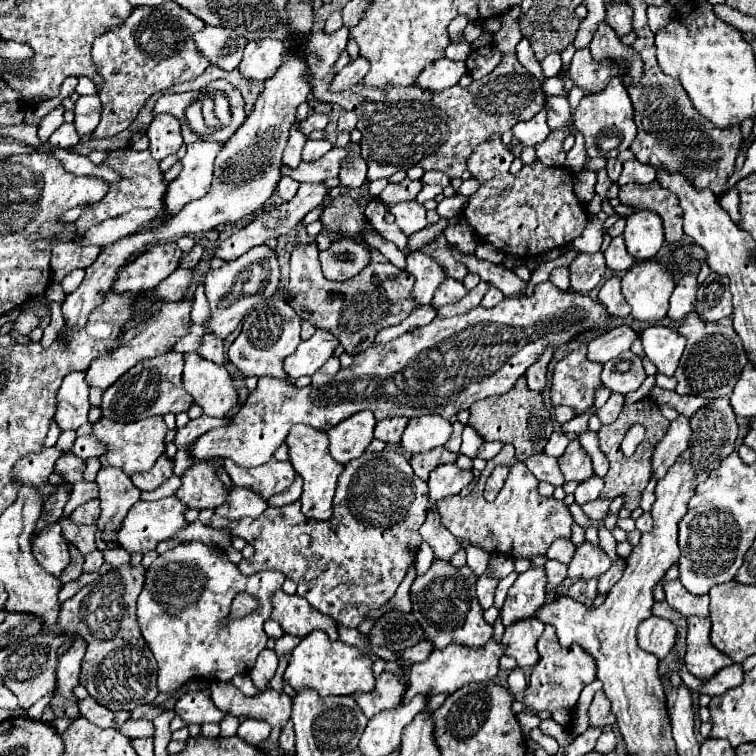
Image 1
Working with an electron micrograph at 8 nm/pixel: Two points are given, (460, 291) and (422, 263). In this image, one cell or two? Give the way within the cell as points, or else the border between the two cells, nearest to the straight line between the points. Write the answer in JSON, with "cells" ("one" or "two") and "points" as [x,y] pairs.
{"cells":"two","points":[[432,305],[433,297],[436,295],[437,289],[439,289],[439,287],[441,287],[441,285],[444,282],[448,281],[450,278]]}

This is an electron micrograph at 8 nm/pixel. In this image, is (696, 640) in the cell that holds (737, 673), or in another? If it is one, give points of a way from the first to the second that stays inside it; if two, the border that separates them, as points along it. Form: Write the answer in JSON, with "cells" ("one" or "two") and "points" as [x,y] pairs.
{"cells":"two","points":[[683,659],[687,671],[700,682],[708,682],[721,669],[730,667],[734,662]]}

